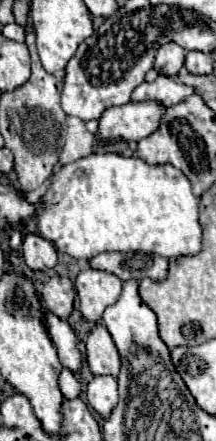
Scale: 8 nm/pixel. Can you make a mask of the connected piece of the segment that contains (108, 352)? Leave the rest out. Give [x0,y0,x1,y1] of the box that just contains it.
[86,323,120,375]

